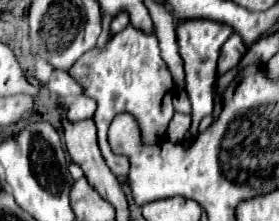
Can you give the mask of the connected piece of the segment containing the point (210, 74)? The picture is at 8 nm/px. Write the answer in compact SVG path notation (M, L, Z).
M182 21L176 25L176 35L178 35L178 45L180 45L180 55L184 59L184 69L186 69L186 91L192 101L192 125L184 137L184 143L190 145L190 141L198 137L200 119L212 113L216 61L220 55L220 47L232 35L232 29L228 25L214 23L214 21Z

